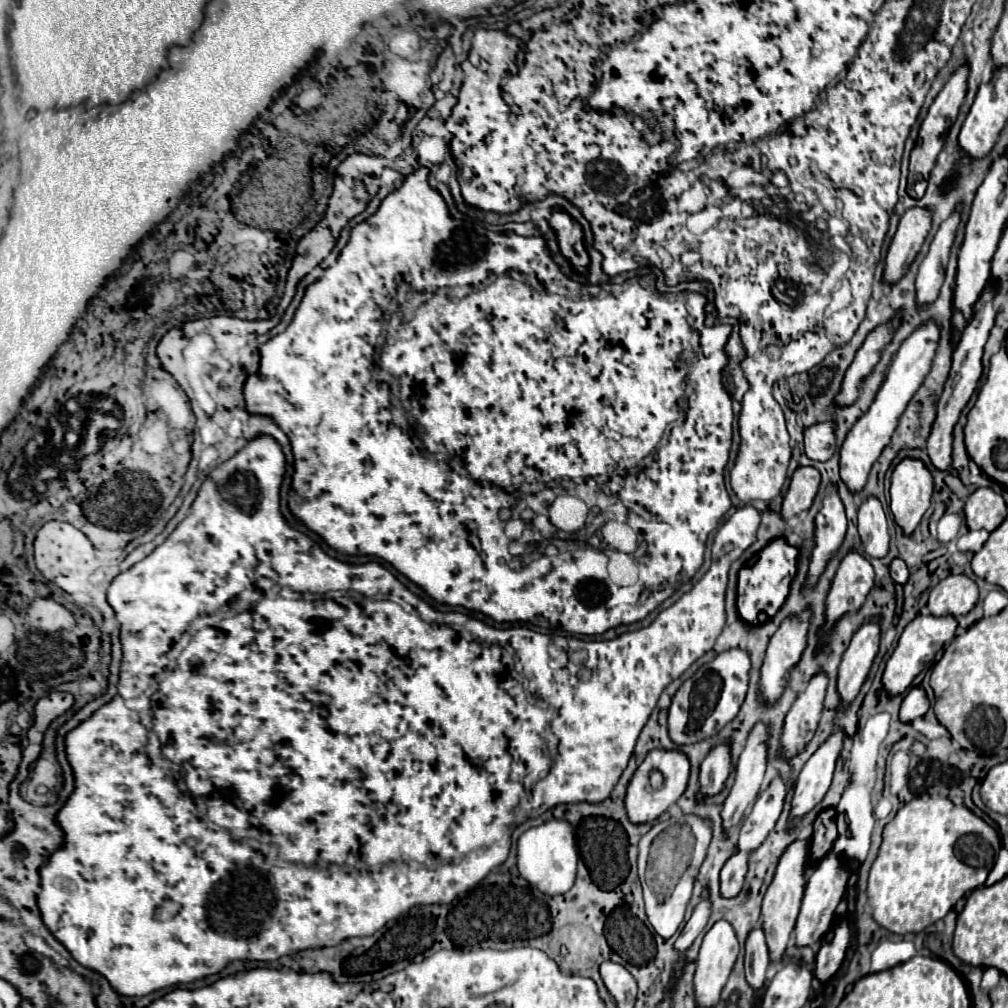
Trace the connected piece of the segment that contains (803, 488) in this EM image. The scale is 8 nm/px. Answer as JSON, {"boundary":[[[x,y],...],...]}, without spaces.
{"boundary":[[[799,467],[793,473],[789,491],[783,499],[781,517],[791,519],[803,511],[809,511],[815,499],[817,487],[819,487],[819,471],[815,467]]]}

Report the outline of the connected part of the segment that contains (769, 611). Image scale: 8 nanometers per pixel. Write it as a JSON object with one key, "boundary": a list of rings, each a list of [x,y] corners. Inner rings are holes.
{"boundary":[[[785,539],[771,541],[761,553],[753,567],[743,567],[739,571],[737,583],[737,611],[739,617],[749,625],[763,625],[771,619],[783,605],[789,595],[789,585],[797,571],[797,549],[791,547]]]}

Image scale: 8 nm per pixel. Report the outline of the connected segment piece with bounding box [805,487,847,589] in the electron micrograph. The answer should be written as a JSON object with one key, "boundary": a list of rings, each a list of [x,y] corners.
{"boundary":[[[833,487],[833,493],[823,499],[823,509],[815,517],[815,547],[809,559],[805,589],[815,587],[819,575],[823,575],[827,563],[831,561],[831,555],[835,555],[835,551],[841,547],[845,531],[847,531],[845,509]]]}

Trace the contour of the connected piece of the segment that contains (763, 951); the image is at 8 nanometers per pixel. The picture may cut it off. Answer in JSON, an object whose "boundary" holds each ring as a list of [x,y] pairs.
{"boundary":[[[753,929],[745,943],[745,979],[755,993],[763,987],[767,967],[769,967],[769,955],[763,929]]]}

